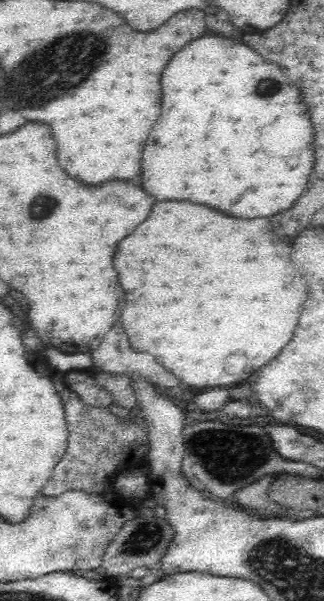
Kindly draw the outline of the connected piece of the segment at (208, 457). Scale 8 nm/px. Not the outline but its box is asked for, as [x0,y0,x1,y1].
[181,420,288,500]

